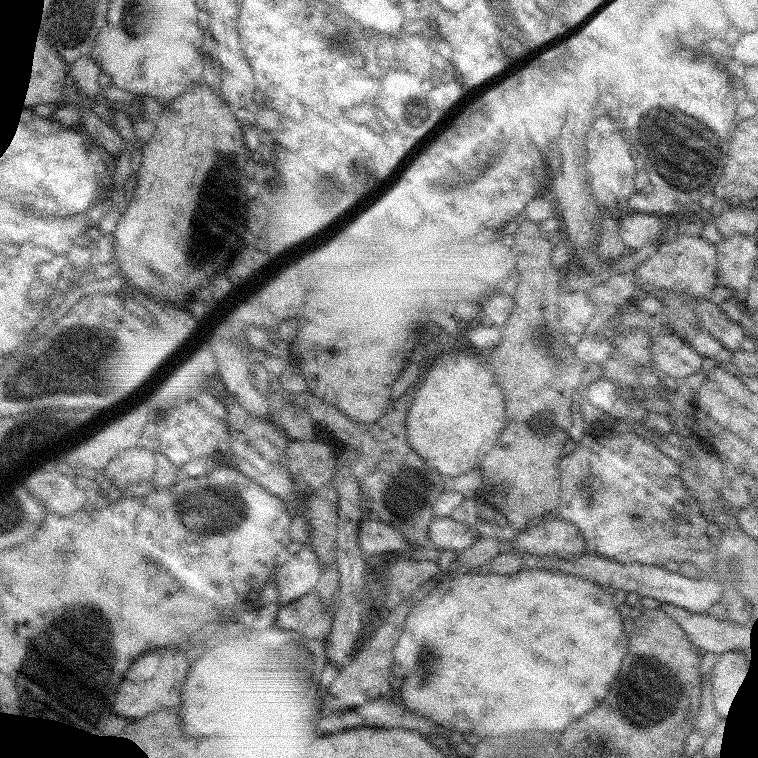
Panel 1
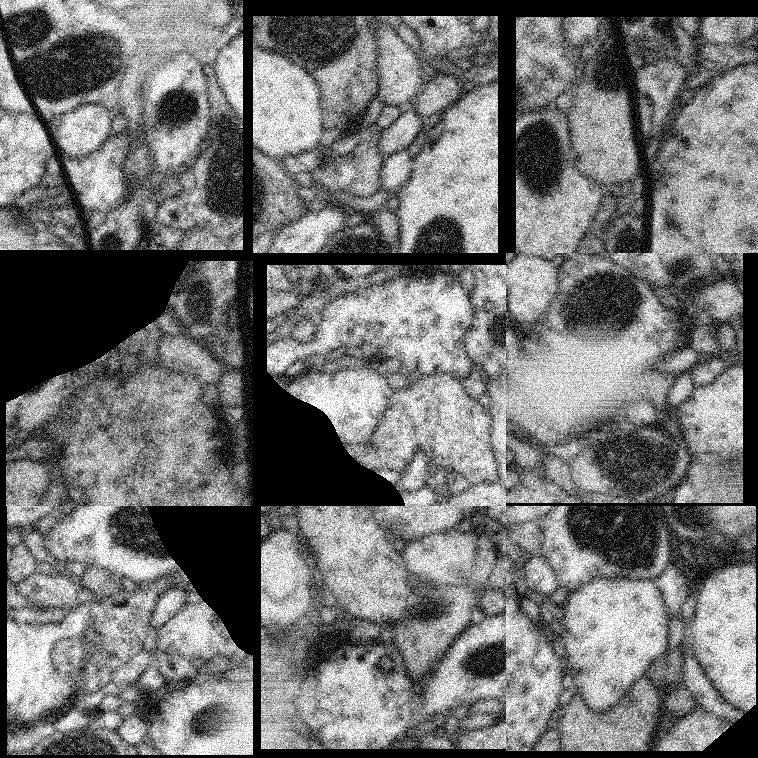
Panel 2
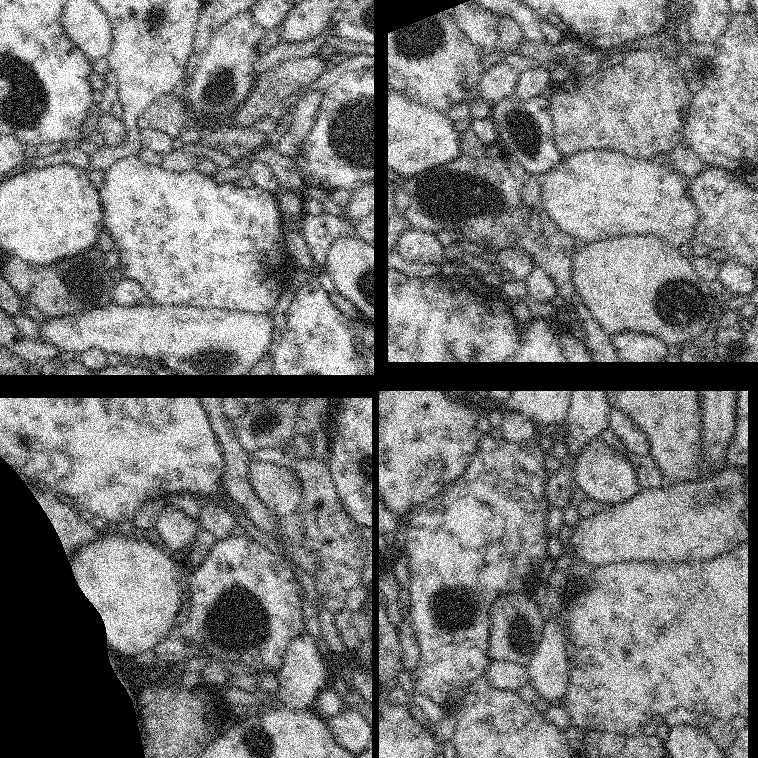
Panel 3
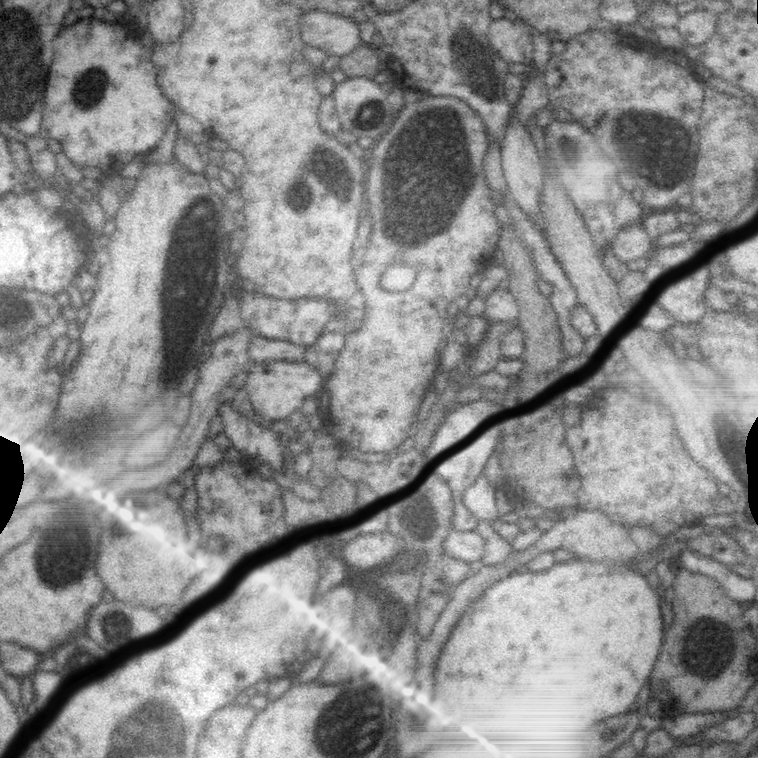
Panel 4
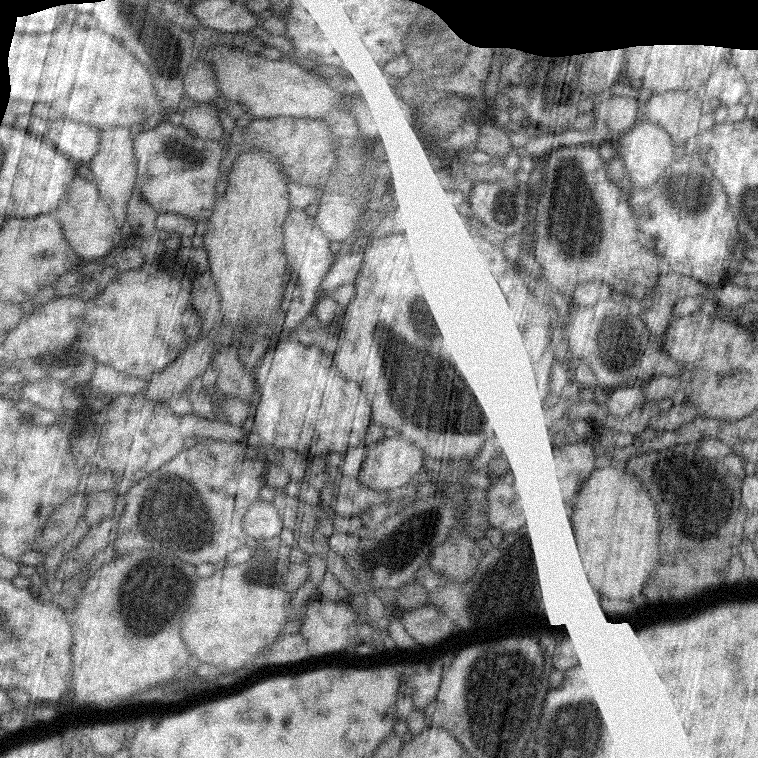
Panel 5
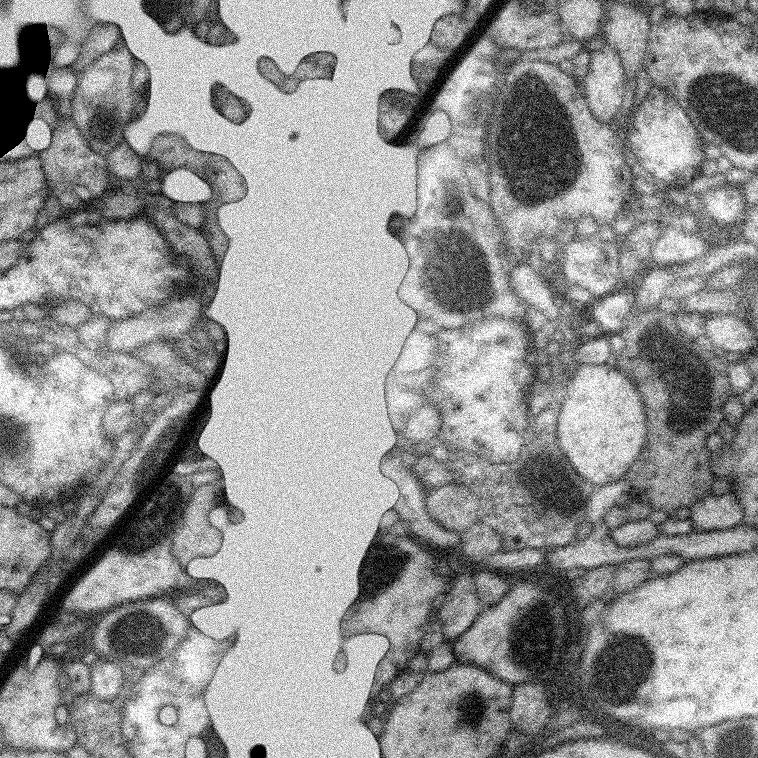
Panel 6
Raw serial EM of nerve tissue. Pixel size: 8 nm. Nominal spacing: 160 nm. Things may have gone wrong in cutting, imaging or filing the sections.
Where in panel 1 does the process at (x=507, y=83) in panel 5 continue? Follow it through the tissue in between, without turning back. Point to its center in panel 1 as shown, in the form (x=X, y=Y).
(x=498, y=44)

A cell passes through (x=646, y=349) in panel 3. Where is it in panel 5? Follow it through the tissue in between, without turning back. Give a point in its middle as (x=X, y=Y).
(x=289, y=653)

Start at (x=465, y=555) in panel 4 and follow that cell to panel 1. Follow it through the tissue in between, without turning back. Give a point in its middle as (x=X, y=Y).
(x=444, y=534)

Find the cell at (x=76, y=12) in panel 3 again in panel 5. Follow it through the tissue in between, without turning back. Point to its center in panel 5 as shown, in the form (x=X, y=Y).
(x=390, y=465)

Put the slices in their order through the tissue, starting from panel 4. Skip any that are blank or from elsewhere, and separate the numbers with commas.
4, 1, 6, 5, 2, 3

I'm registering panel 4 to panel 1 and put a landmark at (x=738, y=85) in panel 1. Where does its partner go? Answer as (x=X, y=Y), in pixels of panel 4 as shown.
(x=693, y=67)

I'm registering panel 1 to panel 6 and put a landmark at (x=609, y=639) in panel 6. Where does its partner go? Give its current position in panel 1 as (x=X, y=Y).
(x=429, y=622)

